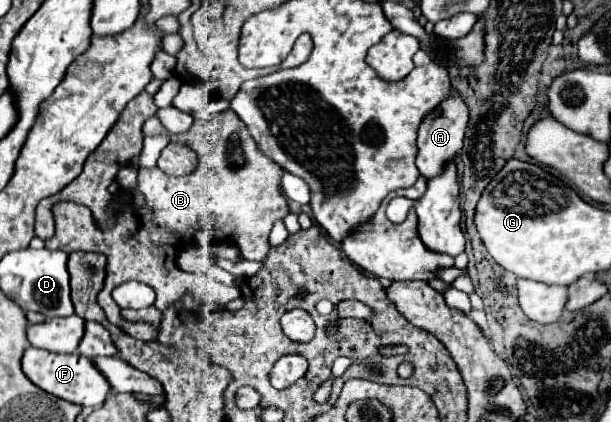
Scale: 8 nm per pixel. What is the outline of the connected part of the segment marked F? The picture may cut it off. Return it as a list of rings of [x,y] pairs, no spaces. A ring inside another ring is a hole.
[[[28,348],[22,356],[22,372],[34,386],[78,406],[100,406],[110,392],[108,382],[102,380],[92,360],[82,354],[54,354],[40,348]]]

